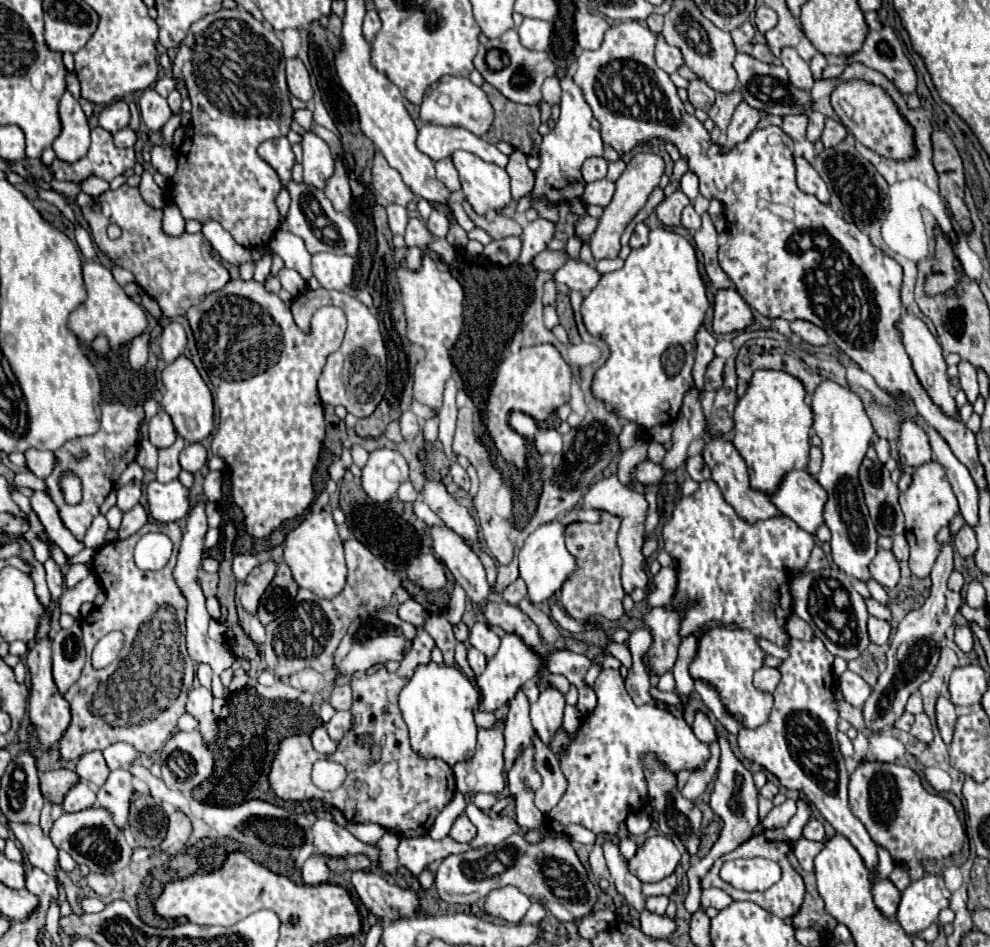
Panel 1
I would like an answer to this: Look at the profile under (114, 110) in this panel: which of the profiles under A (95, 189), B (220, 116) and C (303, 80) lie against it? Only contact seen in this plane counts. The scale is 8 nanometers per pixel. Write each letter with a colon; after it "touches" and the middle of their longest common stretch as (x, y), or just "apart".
A: apart
B: apart
C: apart

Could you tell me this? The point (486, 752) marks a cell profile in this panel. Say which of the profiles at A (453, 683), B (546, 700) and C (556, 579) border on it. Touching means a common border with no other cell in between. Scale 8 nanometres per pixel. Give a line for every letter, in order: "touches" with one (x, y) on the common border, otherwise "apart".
A: touches (473, 754)
B: apart
C: apart

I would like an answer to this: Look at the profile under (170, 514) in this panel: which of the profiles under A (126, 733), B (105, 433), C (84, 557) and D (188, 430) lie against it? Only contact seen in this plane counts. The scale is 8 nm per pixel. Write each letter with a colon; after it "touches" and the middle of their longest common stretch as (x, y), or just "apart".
A: touches (163, 522)
B: apart
C: apart
D: apart

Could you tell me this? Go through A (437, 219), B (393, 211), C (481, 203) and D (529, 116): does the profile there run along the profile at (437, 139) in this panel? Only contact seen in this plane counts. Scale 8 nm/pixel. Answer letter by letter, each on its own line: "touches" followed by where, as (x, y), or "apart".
A: apart
B: apart
C: touches (479, 157)
D: touches (488, 141)

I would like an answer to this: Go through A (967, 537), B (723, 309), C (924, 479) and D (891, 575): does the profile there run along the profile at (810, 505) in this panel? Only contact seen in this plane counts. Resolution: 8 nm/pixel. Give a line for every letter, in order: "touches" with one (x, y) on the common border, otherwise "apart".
A: apart
B: apart
C: apart
D: apart

